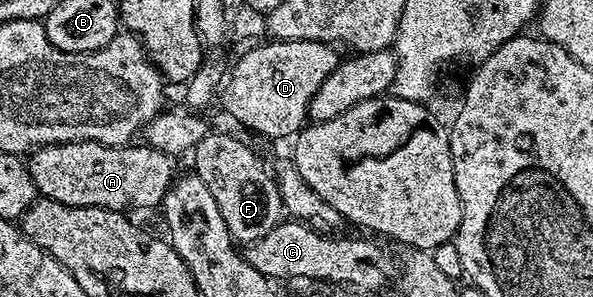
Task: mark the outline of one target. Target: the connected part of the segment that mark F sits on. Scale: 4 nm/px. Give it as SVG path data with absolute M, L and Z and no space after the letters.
M205 133L203 140L194 147L196 166L194 173L210 188L210 196L226 220L232 241L247 244L262 240L282 220L284 205L275 177L264 167L264 162L243 142L232 134Z

